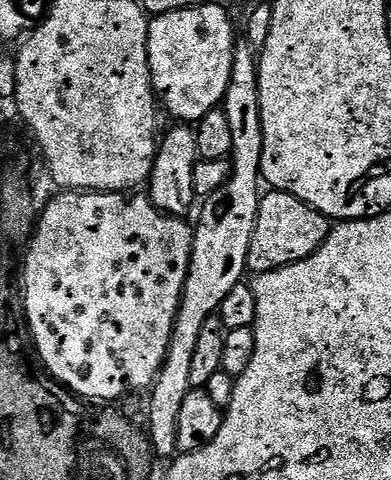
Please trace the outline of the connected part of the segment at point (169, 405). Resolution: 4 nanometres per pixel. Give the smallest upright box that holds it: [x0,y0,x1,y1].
[146,43,264,458]

